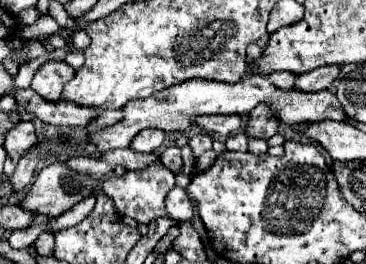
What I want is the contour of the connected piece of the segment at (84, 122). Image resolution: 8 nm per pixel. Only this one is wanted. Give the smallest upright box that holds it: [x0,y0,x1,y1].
[16,88,98,128]

